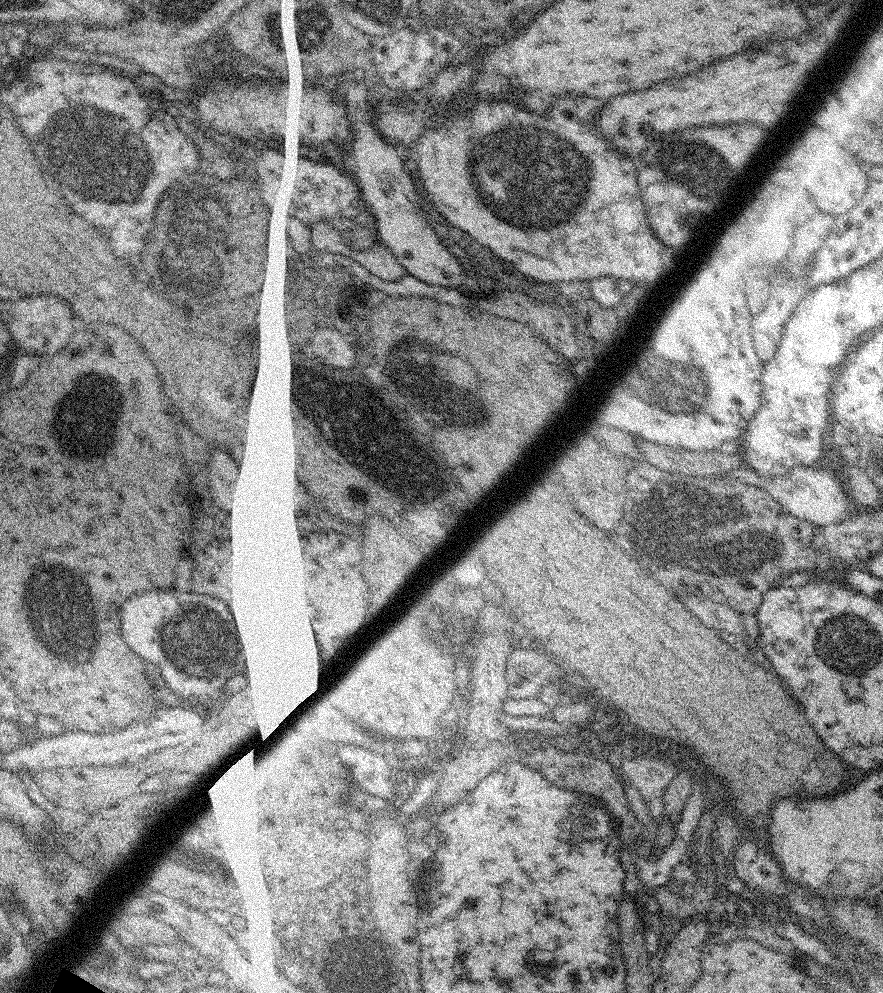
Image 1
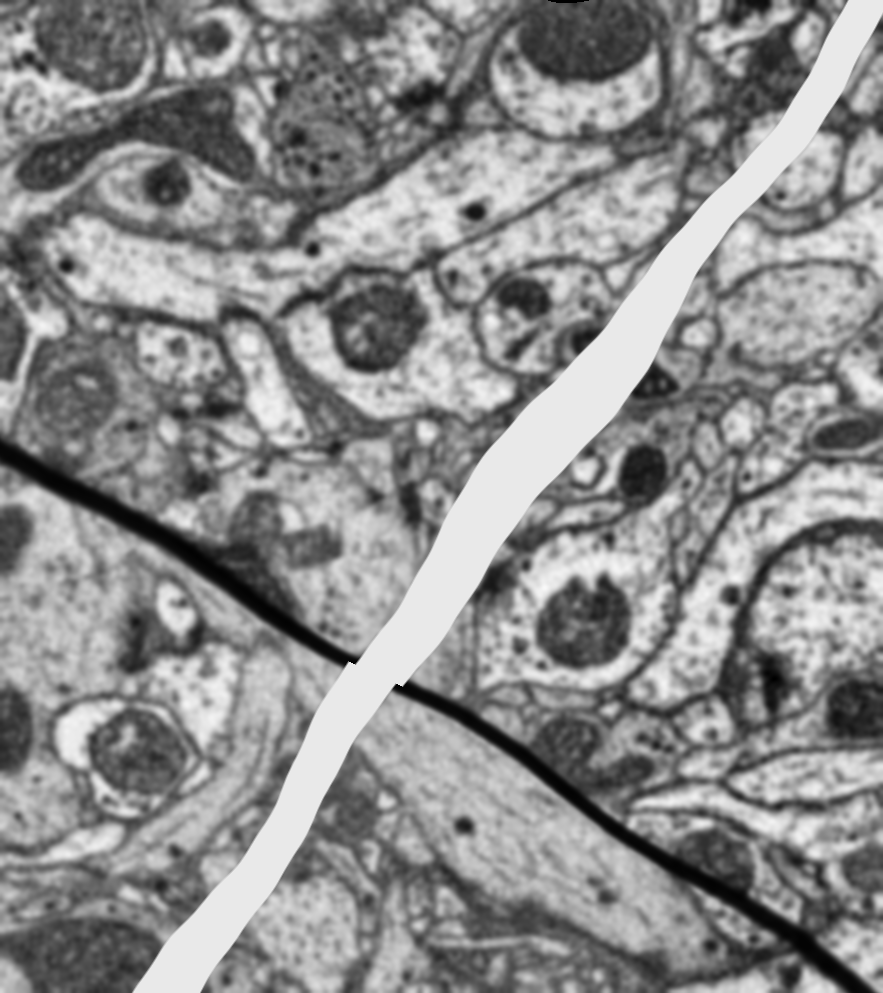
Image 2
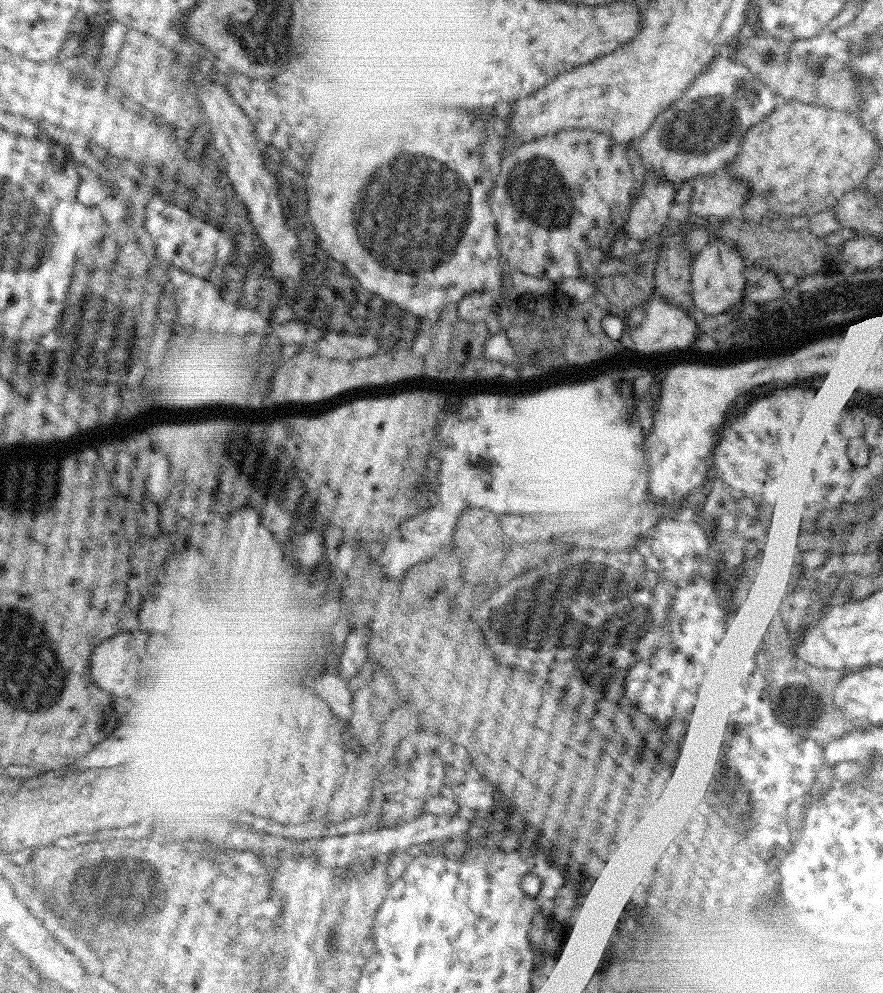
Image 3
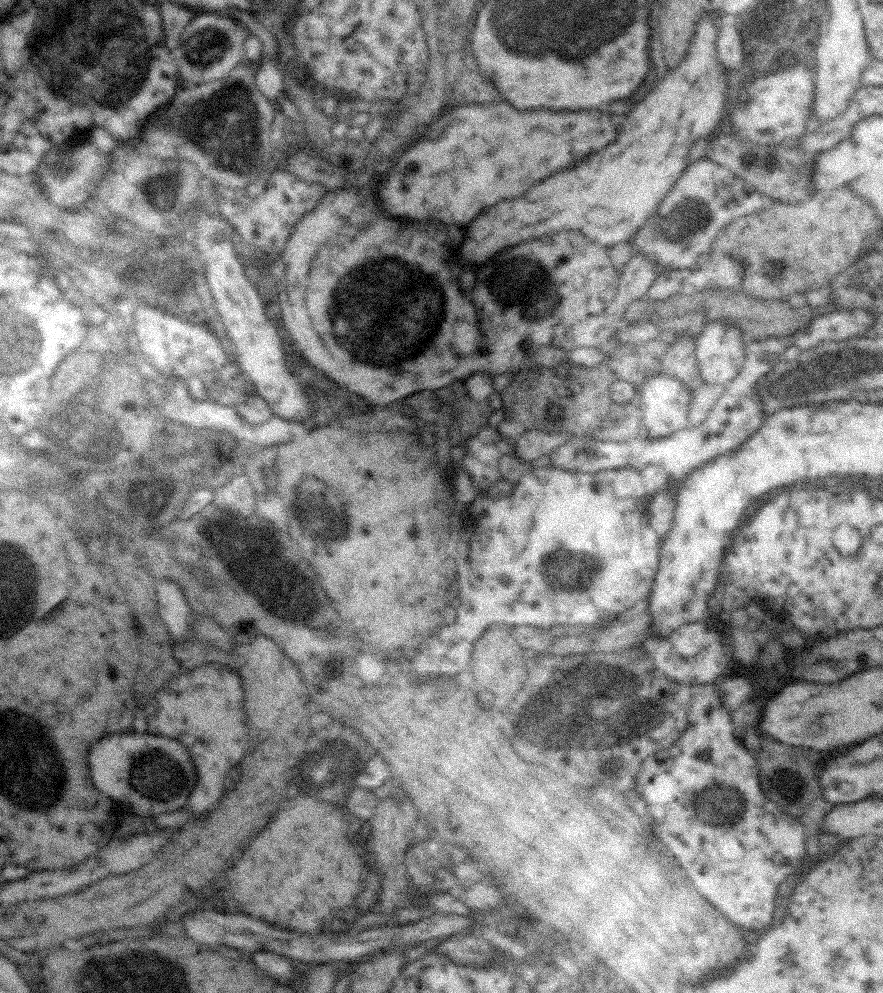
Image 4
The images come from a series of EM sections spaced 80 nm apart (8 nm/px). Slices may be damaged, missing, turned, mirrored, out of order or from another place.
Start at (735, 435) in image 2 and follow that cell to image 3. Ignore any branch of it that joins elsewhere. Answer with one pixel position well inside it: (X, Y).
(718, 278)

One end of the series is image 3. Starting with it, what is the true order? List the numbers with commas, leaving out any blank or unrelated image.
3, 4, 1, 2

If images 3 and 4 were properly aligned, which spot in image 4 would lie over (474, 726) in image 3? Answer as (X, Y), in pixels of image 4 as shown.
(492, 827)

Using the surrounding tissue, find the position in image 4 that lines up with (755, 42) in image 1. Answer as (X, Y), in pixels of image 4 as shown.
(566, 156)

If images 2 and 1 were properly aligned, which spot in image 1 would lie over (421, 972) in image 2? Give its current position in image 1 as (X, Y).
(516, 757)

